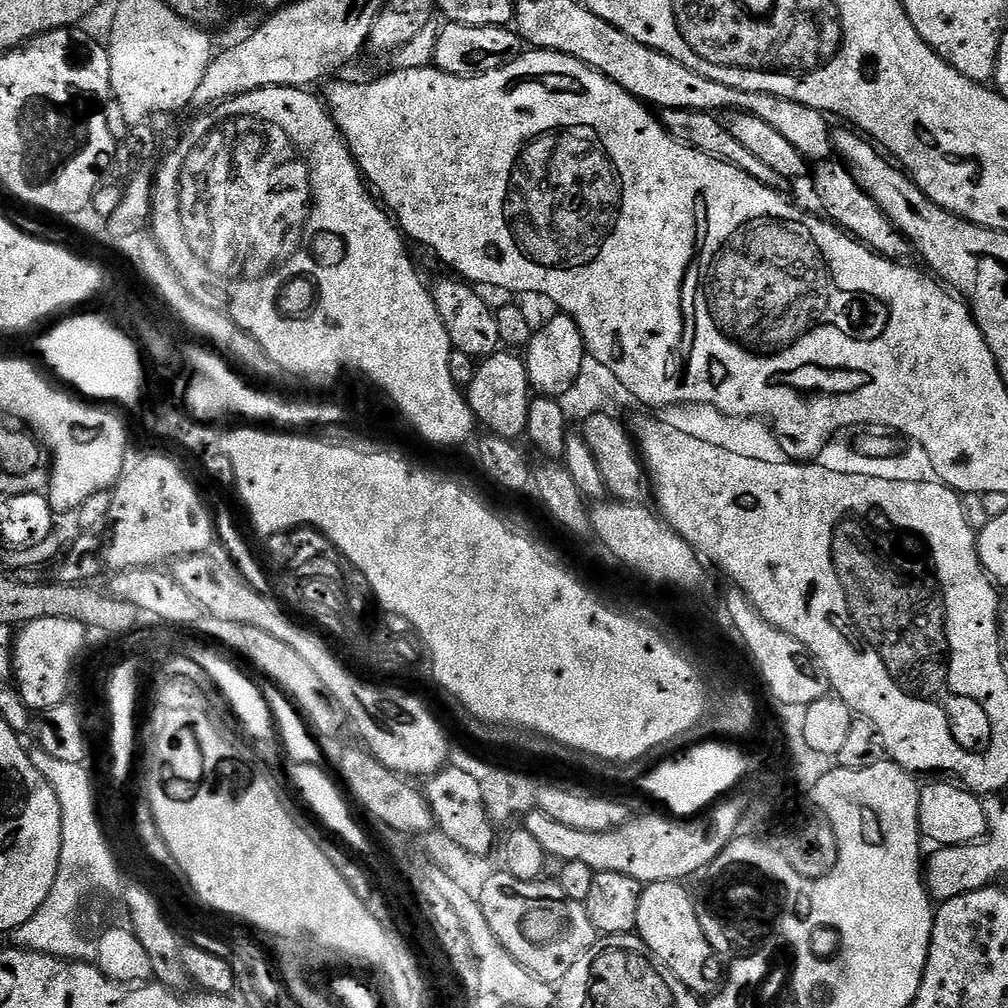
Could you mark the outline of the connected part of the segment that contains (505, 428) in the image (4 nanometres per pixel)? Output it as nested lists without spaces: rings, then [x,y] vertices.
[[[501,350],[479,365],[472,385],[466,388],[468,404],[481,425],[503,440],[519,441],[528,430],[530,402],[534,399],[532,384],[528,381],[528,365],[523,355],[512,350]]]

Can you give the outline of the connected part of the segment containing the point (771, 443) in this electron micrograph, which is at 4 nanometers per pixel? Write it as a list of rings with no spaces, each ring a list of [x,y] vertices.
[[[680,400],[680,416],[668,416],[656,406],[651,406],[646,414],[656,425],[669,428],[690,442],[704,444],[706,450],[728,452],[729,458],[753,460],[768,468],[820,468],[823,472],[832,472],[832,476],[860,476],[860,480],[921,484],[924,488],[956,492],[954,485],[941,475],[938,458],[928,449],[928,444],[895,424],[866,420],[841,425],[829,432],[817,452],[801,457],[788,452],[786,438],[777,428],[778,421],[764,413],[729,412],[705,400]]]

